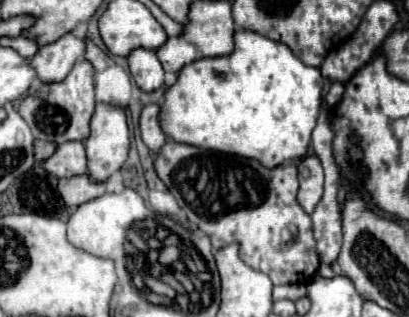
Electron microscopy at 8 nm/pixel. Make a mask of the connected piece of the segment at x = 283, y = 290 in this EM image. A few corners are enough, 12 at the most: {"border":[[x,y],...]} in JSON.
{"border":[[275,285],[279,299],[297,301],[307,295],[305,287]]}

